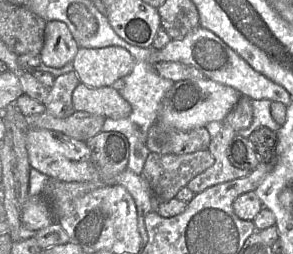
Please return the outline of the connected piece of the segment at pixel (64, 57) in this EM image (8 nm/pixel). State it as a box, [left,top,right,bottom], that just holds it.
[41,21,79,68]

